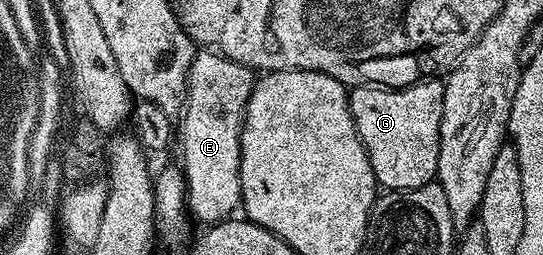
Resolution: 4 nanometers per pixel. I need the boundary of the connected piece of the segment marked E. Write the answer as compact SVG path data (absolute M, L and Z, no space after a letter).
M214 50L196 51L187 75L187 99L177 120L177 148L179 144L183 155L181 167L187 180L187 206L196 221L217 224L240 207L241 130L256 79L252 69L227 56L220 56Z

